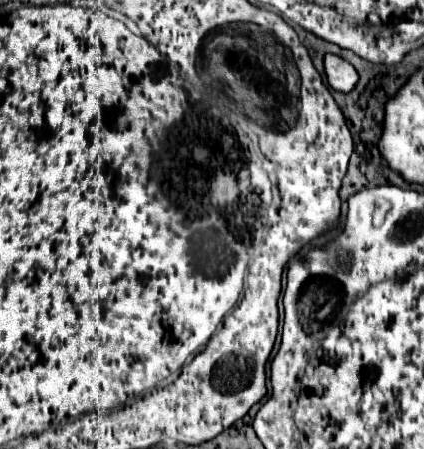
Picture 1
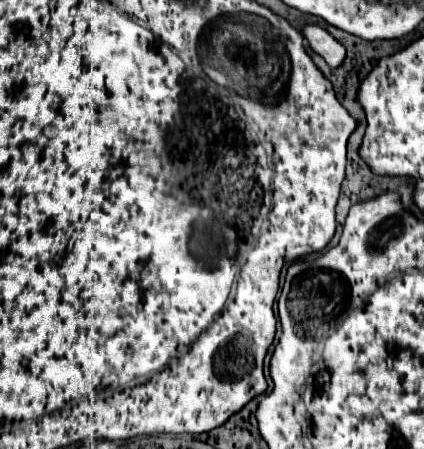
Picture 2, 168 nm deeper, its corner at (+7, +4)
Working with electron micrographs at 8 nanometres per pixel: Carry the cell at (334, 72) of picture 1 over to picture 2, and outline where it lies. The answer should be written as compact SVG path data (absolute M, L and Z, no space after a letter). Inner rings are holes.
M306 25L304 27L304 37L308 39L308 45L314 53L324 57L324 61L330 65L330 69L338 69L344 63L346 51L342 43L338 43L326 29L318 25Z

